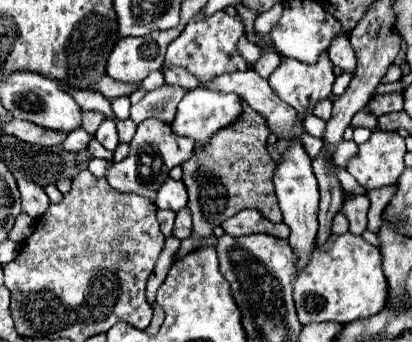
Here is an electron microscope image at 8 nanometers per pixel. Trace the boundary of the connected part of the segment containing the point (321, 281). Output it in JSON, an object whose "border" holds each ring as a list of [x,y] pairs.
{"border":[[[352,232],[333,234],[322,247],[316,248],[310,254],[310,262],[306,264],[306,268],[294,272],[292,284],[294,284],[296,312],[298,312],[298,320],[302,324],[326,322],[326,320],[348,324],[348,322],[376,314],[382,308],[382,304],[386,302],[386,278],[382,274],[380,250],[376,246],[368,244],[362,236],[356,236]]]}

